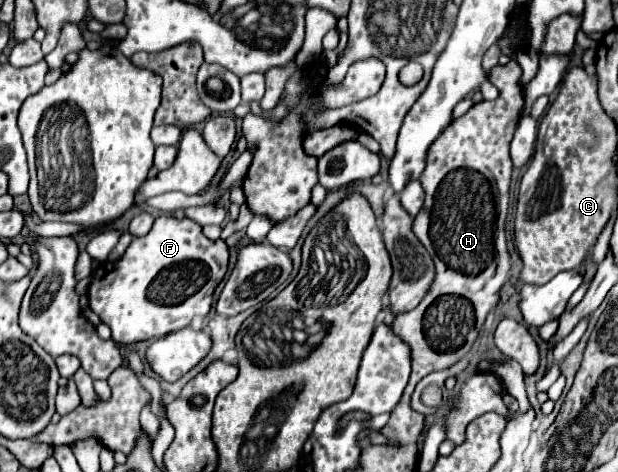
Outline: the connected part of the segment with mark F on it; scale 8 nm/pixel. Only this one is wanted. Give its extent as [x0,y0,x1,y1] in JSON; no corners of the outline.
[87,216,229,344]

